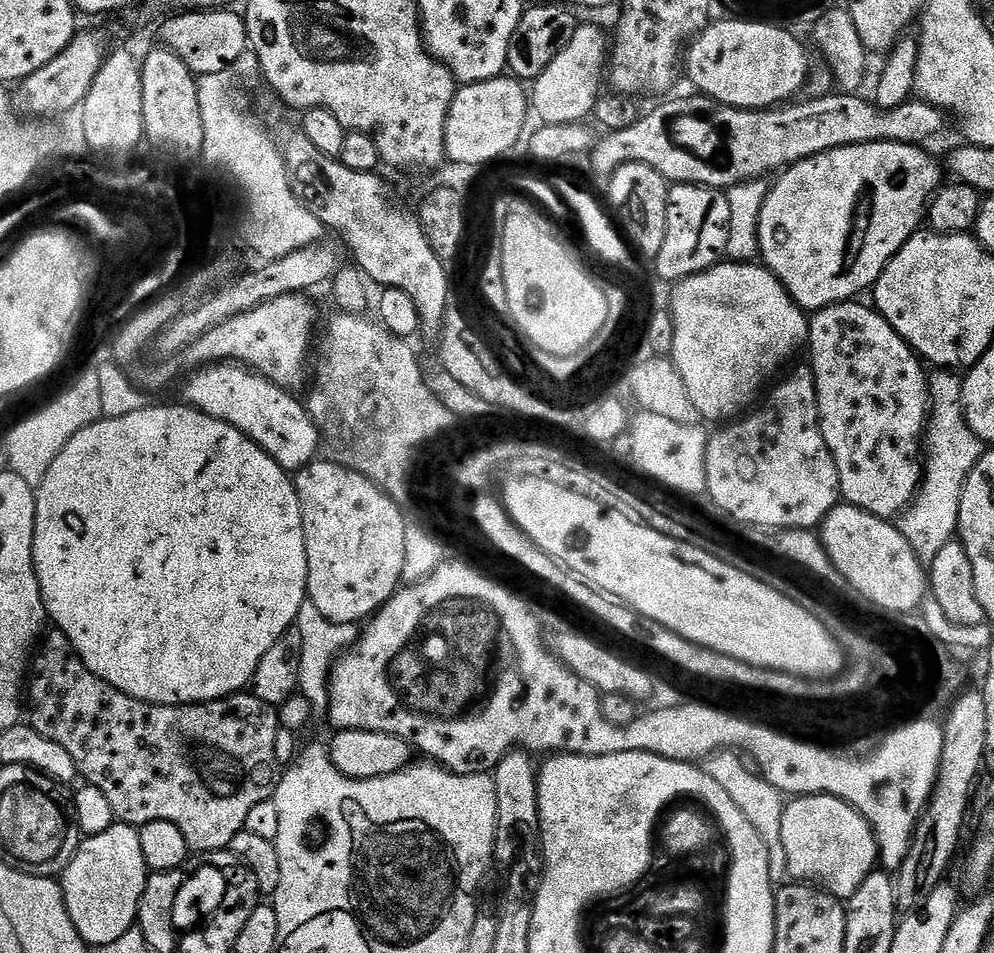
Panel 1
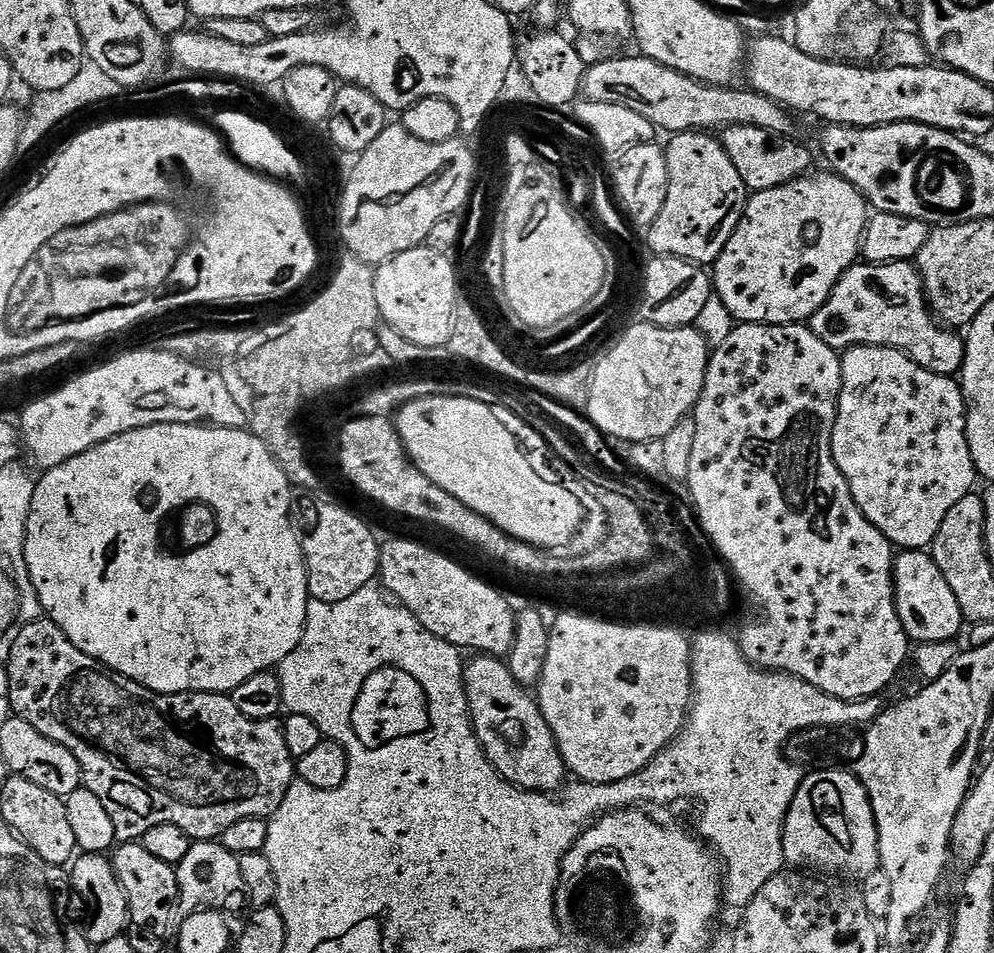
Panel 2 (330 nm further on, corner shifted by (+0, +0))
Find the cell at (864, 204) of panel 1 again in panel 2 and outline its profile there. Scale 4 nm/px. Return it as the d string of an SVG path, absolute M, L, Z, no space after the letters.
M831 170L823 171L813 171L774 190L749 195L730 242L726 242L714 265L715 295L730 310L733 321L811 321L826 298L830 298L842 274L861 259L870 205L853 184Z

